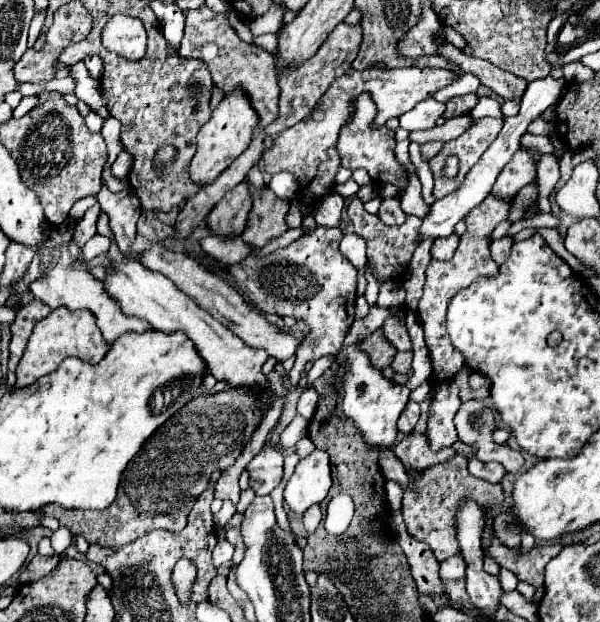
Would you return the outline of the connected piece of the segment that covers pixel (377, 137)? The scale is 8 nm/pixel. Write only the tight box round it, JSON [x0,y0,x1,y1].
[337,93,409,199]

